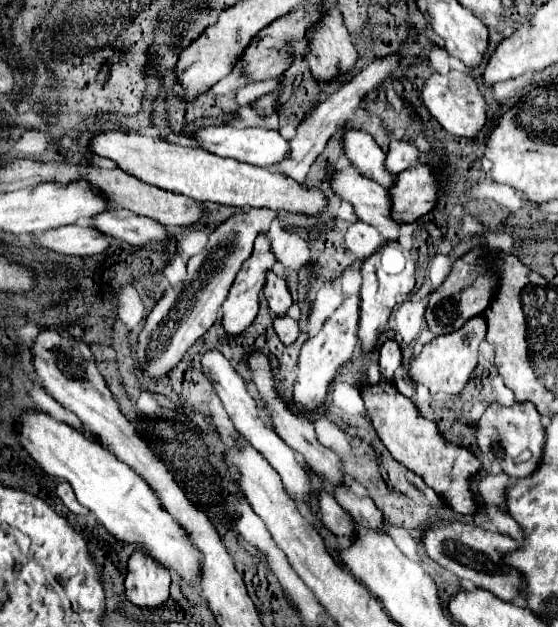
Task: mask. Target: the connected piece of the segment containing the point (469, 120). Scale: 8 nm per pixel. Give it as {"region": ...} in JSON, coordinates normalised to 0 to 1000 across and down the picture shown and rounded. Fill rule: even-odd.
{"region":[[[806,113],[803,120],[774,120],[763,129],[756,145],[760,167],[774,180],[774,187],[806,212],[821,219],[853,219],[871,199],[871,161],[842,116],[832,113]]]}

